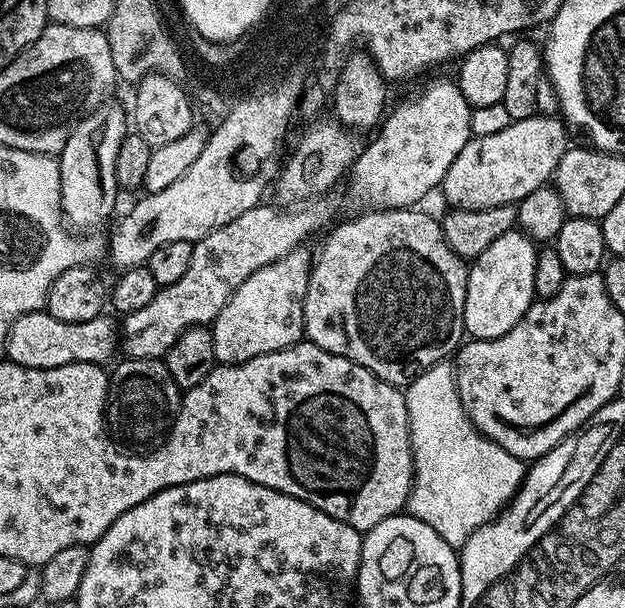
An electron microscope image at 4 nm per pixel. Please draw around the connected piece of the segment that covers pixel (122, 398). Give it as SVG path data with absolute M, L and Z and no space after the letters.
M124 359L124 362L121 363L120 366L117 367L116 370L111 370L110 373L110 380L108 383L108 403L106 406L106 424L108 427L109 434L117 442L123 443L125 441L128 446L131 447L133 450L136 451L148 451L151 450L153 447L159 446L161 443L168 440L168 434L171 433L172 428L174 427L174 423L178 419L178 411L180 410L180 403L182 400L182 390L179 386L176 385L174 379L170 371L167 369L165 362L160 359L153 359L147 361L146 359Z

